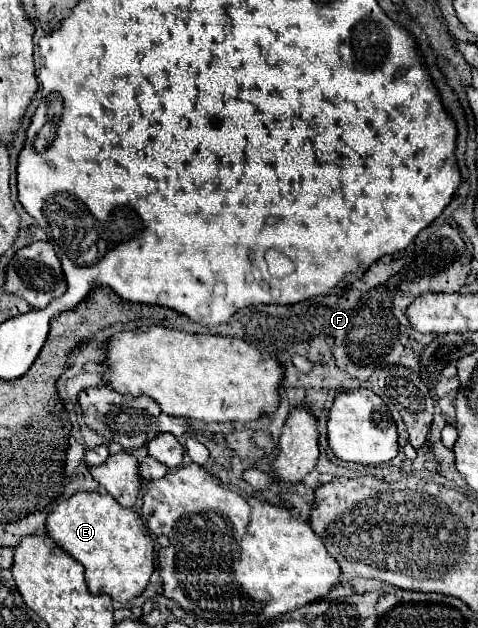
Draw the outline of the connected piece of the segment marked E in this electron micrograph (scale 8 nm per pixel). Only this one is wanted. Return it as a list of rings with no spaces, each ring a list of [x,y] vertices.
[[[79,491],[59,503],[45,523],[45,533],[87,571],[87,589],[93,595],[109,595],[127,603],[149,585],[153,567],[153,539],[133,509],[121,507],[111,495]]]

